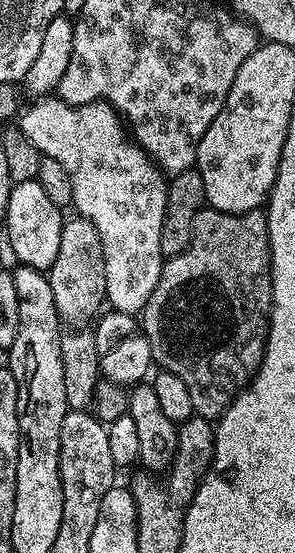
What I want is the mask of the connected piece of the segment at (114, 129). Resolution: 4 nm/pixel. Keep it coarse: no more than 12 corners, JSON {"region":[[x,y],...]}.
{"region":[[42,97],[24,137],[60,161],[141,312],[164,262],[167,180],[105,101]]}

